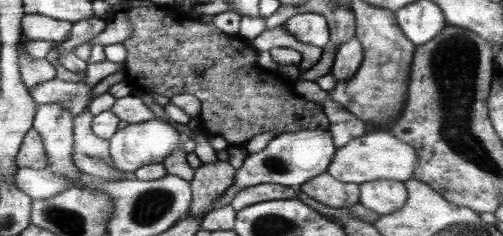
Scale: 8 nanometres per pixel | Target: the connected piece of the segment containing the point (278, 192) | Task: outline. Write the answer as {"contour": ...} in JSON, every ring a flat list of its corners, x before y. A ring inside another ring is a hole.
{"contour":[[258,184,250,188,242,188,234,200,232,207,236,212,257,205,258,202,265,202,277,199,296,199,297,189,276,184]]}

